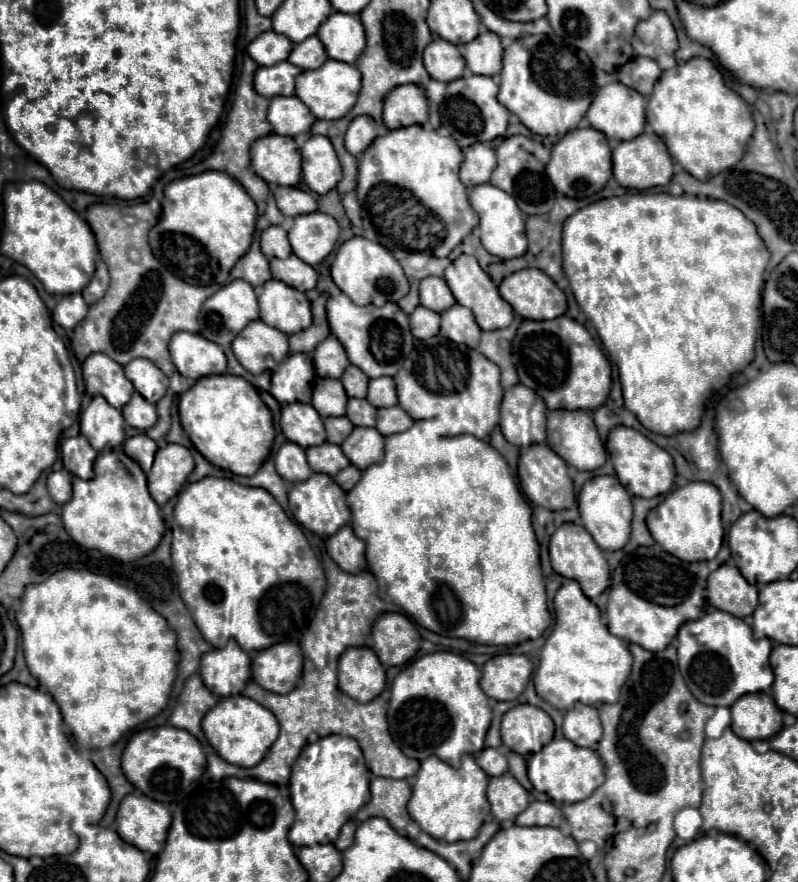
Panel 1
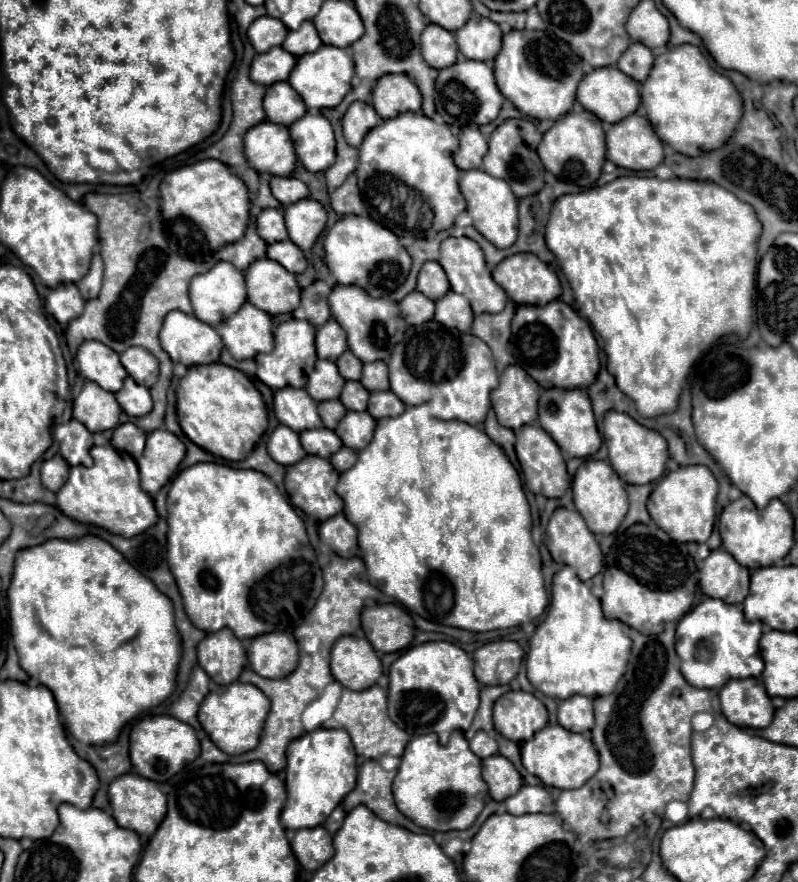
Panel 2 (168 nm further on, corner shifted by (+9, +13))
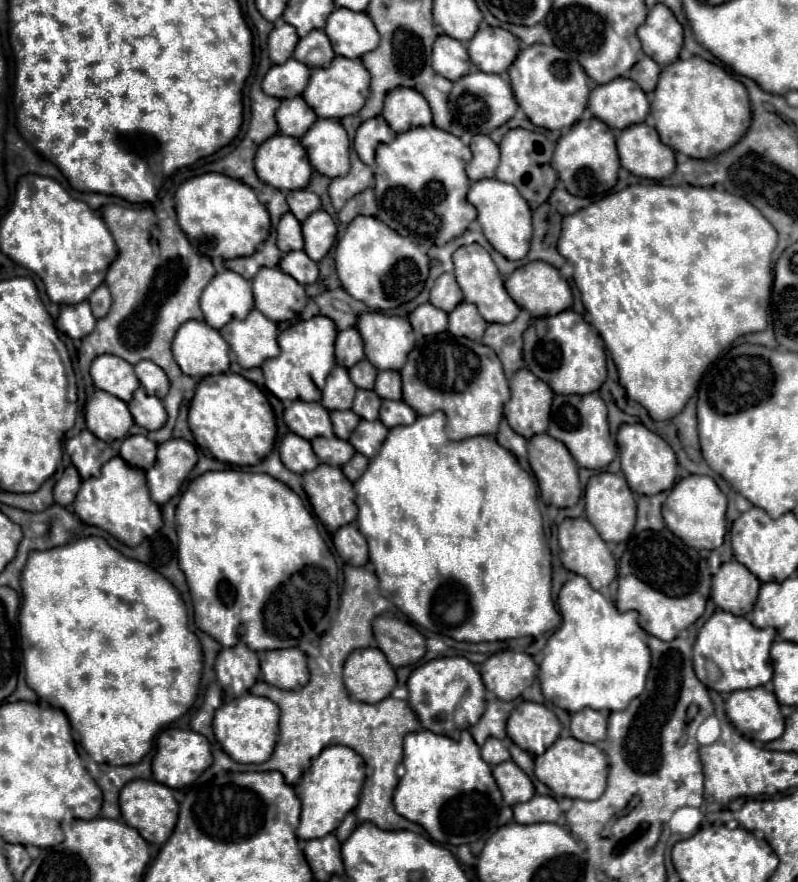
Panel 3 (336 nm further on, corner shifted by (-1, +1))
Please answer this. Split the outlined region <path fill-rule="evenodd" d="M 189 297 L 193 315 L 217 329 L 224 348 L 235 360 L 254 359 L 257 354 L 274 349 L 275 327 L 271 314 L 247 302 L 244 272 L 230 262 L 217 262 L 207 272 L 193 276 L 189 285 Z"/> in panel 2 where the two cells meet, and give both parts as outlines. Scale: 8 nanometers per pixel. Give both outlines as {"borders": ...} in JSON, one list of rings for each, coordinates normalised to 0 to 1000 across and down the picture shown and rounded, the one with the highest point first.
{"borders":[[[[276,296],[259,308],[246,311],[237,323],[237,337],[242,357],[267,370],[273,368],[283,359],[291,358],[310,341],[310,329],[306,308],[298,306],[288,297]]],[[[308,341],[297,354],[268,371],[291,406],[308,408],[343,396],[341,364],[340,356]]]]}

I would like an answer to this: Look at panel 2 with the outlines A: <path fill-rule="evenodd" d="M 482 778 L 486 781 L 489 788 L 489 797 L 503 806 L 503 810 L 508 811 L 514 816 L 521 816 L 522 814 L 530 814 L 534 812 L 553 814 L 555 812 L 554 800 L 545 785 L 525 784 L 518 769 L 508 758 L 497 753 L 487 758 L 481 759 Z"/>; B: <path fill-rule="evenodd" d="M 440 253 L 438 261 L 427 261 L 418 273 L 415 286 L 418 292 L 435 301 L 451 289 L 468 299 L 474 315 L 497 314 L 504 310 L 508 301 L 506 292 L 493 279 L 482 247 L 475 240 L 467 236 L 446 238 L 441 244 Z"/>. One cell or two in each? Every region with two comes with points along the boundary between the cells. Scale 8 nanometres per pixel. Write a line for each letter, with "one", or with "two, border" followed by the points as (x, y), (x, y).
A: two, border (523, 782), (512, 795), (502, 804)
B: two, border (438, 261), (445, 275), (451, 288)

